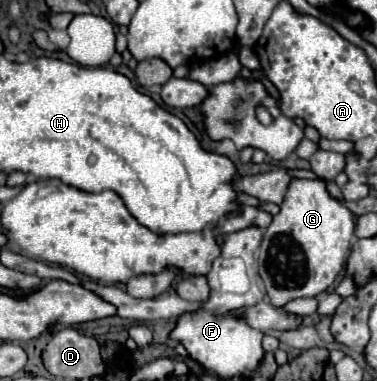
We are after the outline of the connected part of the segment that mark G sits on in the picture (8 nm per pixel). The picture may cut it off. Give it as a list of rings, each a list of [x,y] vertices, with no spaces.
[[[292,179],[280,213],[264,231],[258,251],[258,273],[270,303],[284,307],[292,299],[324,293],[342,273],[352,237],[352,213],[328,195],[322,179]]]

